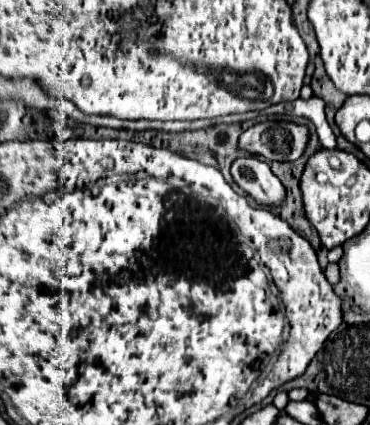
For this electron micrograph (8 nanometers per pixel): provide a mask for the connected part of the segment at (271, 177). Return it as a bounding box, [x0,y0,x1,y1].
[232,159,286,207]

